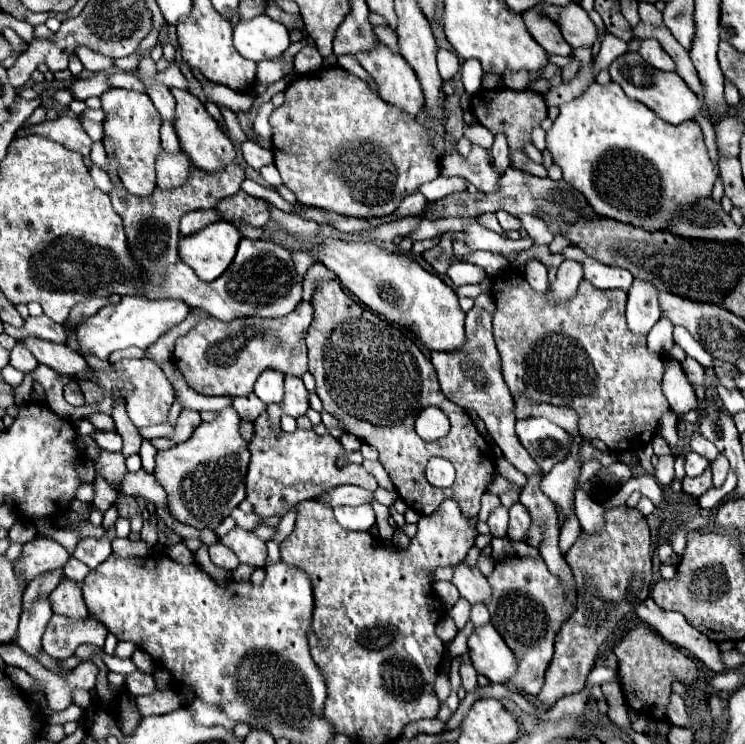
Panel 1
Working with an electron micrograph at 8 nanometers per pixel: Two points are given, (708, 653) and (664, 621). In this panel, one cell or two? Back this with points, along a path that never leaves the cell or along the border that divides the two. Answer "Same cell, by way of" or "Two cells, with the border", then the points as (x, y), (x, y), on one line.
Same cell, by way of (685, 638)

